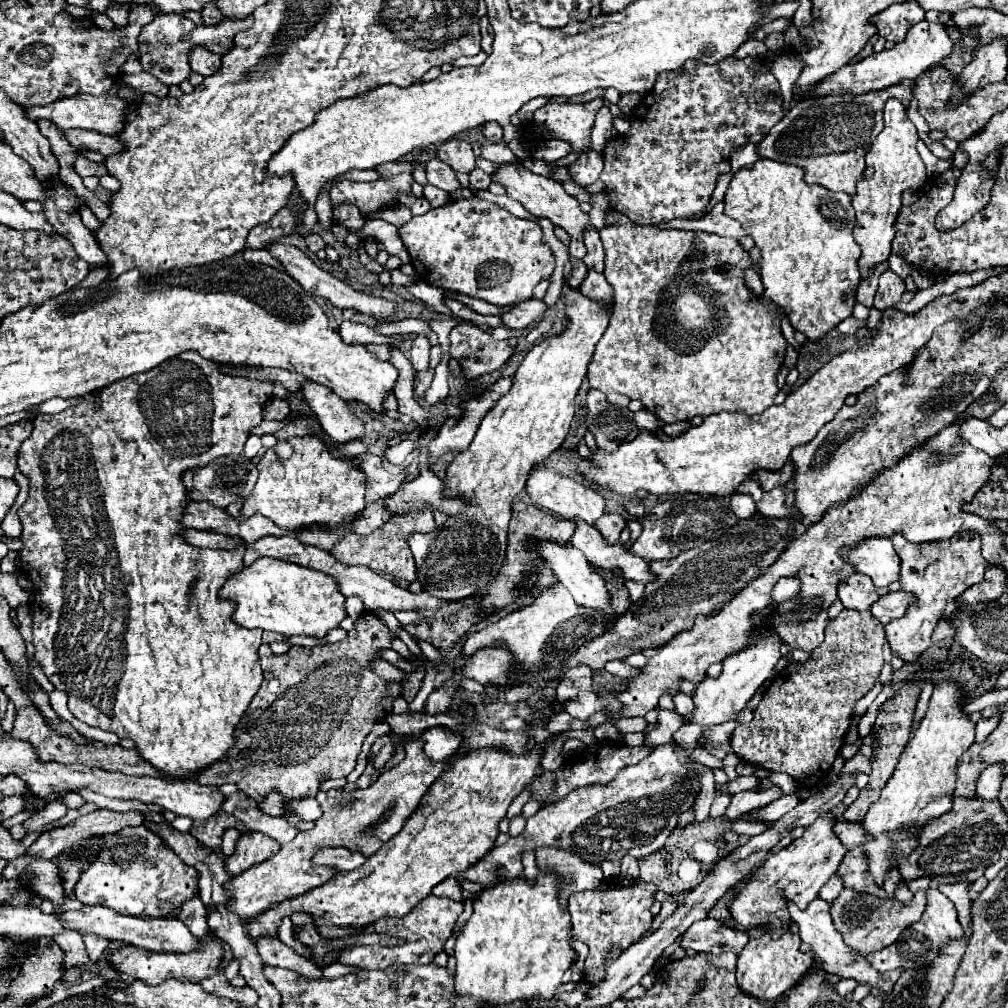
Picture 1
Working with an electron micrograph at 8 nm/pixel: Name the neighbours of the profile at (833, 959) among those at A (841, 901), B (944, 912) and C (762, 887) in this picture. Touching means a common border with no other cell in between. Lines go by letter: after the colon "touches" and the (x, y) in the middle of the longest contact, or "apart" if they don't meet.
A: touches (841, 935)
B: touches (871, 965)
C: touches (796, 905)

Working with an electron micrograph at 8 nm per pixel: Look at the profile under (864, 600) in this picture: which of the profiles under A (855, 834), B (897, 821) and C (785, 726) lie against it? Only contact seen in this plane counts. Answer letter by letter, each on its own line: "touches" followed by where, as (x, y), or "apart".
A: apart
B: apart
C: touches (856, 609)

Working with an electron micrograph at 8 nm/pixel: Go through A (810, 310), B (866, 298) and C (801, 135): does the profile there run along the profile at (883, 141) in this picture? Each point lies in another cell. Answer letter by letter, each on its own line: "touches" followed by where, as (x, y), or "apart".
A: touches (854, 238)
B: touches (868, 277)
C: touches (876, 136)

